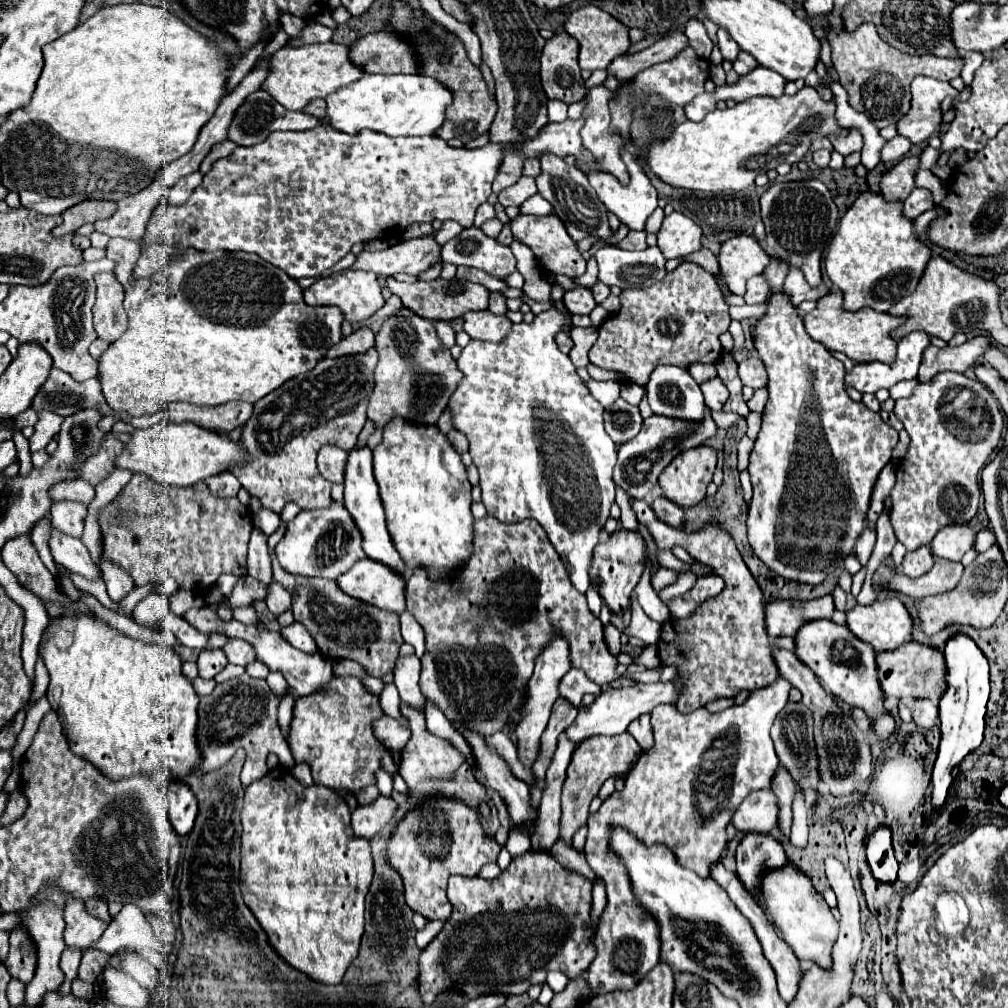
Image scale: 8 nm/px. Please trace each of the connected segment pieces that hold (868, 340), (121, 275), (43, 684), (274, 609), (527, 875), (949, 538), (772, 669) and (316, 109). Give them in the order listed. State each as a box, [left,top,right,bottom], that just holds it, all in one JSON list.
[[803,292,905,364],[107,238,139,292],[31,658,49,704],[267,582,291,618],[419,850,595,1004],[931,524,975,562],[631,500,779,714],[303,100,325,118]]

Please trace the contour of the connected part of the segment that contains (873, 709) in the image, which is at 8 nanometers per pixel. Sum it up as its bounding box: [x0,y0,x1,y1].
[795,618,895,738]

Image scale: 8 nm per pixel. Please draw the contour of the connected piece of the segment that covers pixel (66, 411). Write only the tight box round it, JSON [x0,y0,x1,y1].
[31,370,129,422]

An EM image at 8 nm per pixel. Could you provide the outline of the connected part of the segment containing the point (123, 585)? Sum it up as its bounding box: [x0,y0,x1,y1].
[101,558,133,602]

